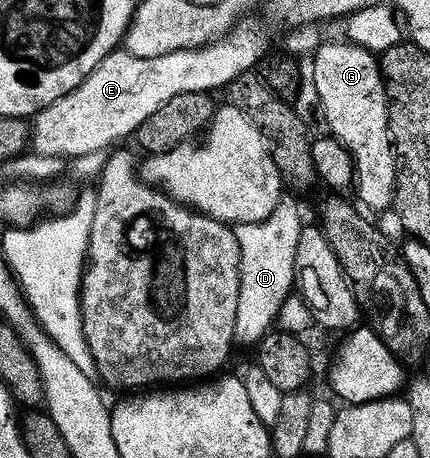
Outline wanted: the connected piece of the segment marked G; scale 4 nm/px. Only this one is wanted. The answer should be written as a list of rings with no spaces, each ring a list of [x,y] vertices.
[[[349,40],[341,41],[323,41],[312,54],[320,115],[330,129],[327,131],[344,144],[354,161],[357,201],[367,211],[382,210],[385,206],[387,209],[394,201],[394,177],[398,164],[394,157],[394,143],[390,140],[386,83],[382,81],[379,59],[371,51]]]

